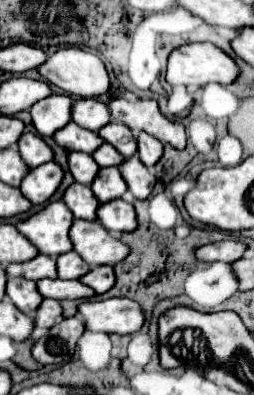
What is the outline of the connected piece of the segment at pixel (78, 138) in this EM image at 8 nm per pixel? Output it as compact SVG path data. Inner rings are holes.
M67 123L65 127L61 127L59 131L55 131L53 135L55 143L67 151L83 151L83 153L91 153L95 151L103 141L97 137L97 133L87 131L83 127L79 127L77 123Z

